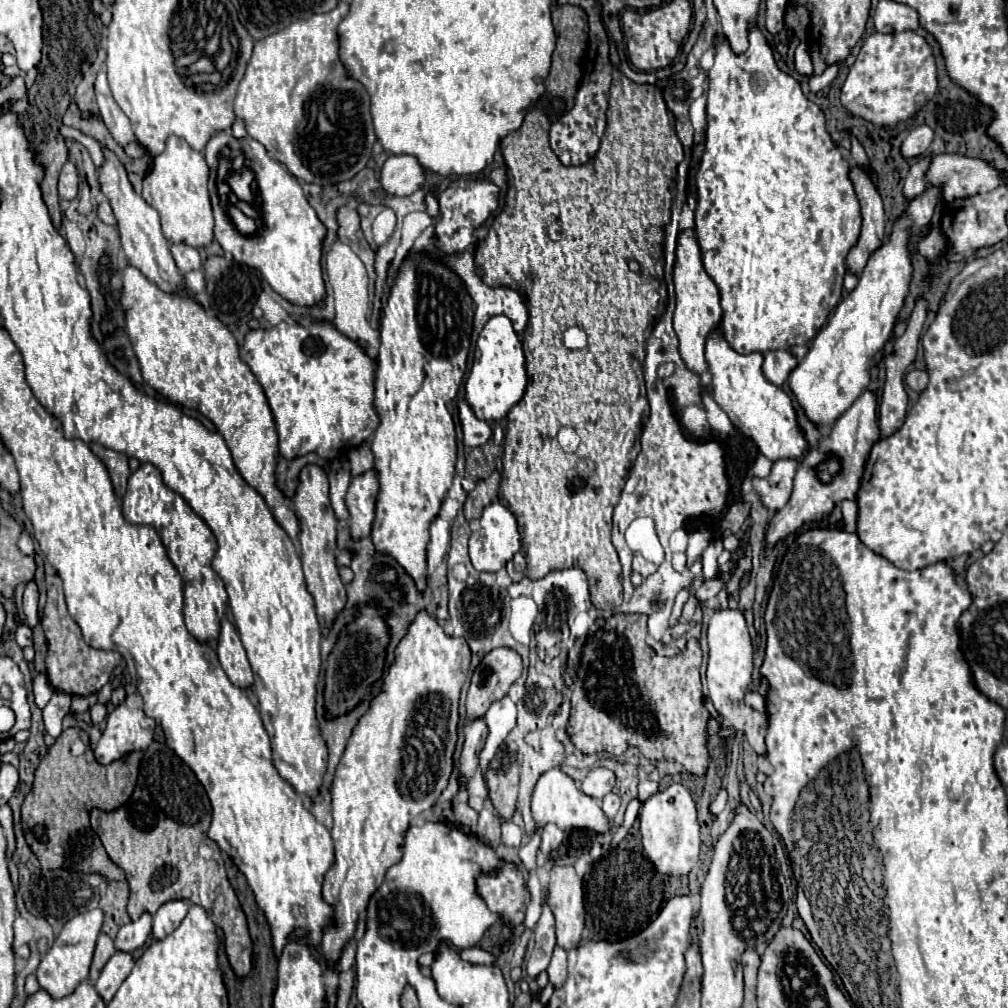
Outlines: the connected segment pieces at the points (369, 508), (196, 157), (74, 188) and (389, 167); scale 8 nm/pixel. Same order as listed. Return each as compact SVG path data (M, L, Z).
M368 470L360 476L354 476L346 494L346 506L352 516L352 538L364 538L372 532L374 522L374 510L376 510L376 496L378 496L380 484L374 470Z
M168 136L162 154L152 156L152 168L144 176L142 198L150 204L162 222L162 232L170 242L184 242L192 248L202 248L212 242L214 216L208 198L208 166L202 152L188 146L178 136Z
M66 162L60 172L58 194L62 200L74 200L78 194L78 174L76 174L76 168L72 162Z
M392 154L380 170L382 188L394 196L410 196L424 186L424 182L424 168L412 154Z

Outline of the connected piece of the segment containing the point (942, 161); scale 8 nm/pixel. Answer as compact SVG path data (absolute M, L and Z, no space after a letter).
M938 154L930 164L926 180L930 184L940 184L944 188L944 200L952 202L980 192L990 192L1000 184L1006 184L1006 172L994 168L986 160Z

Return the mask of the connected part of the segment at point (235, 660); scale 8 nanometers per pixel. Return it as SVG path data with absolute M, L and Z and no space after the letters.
M224 618L220 624L216 652L218 652L218 660L224 668L224 672L228 674L228 678L236 686L248 688L252 684L252 670L250 670L250 664L246 658L246 650L240 642L240 636L228 618Z

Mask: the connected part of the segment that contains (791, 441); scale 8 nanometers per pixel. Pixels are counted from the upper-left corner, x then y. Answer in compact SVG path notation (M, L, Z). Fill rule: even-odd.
M716 330L706 340L706 360L712 374L712 398L716 404L728 414L730 422L748 438L756 442L760 452L776 462L786 458L800 458L804 452L810 450L808 440L798 426L796 410L792 408L790 396L770 384L762 374L762 354L754 352L748 356L742 356L734 352L728 342L722 336L722 330Z

